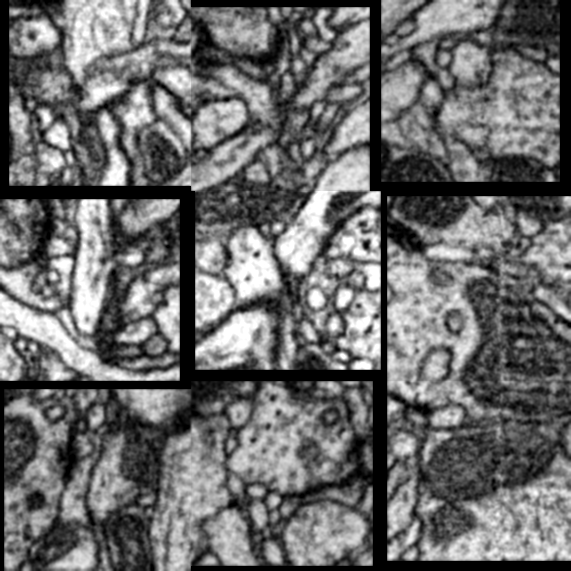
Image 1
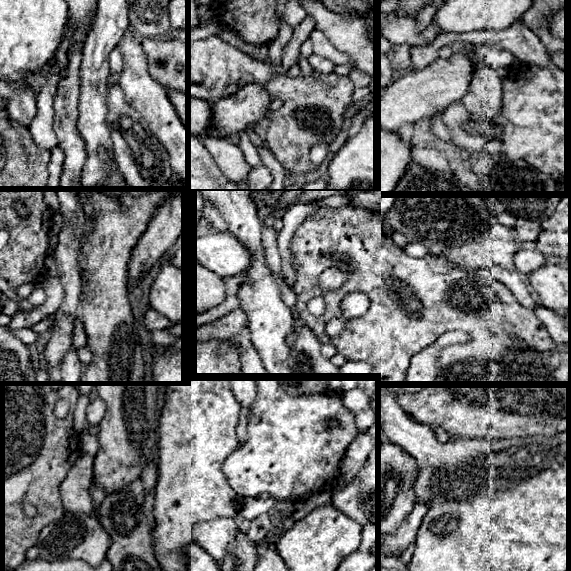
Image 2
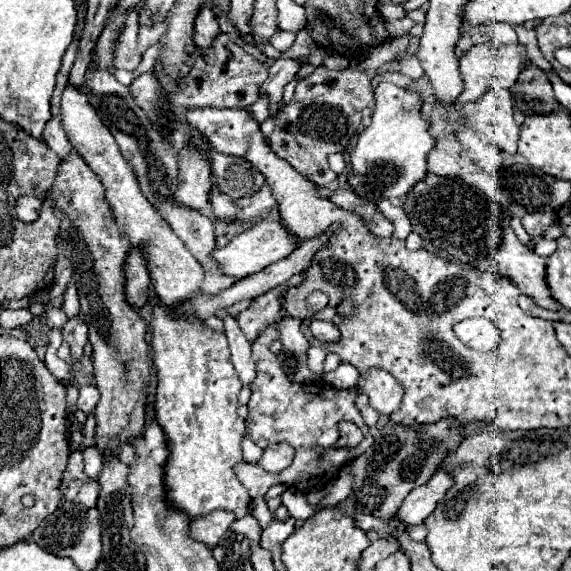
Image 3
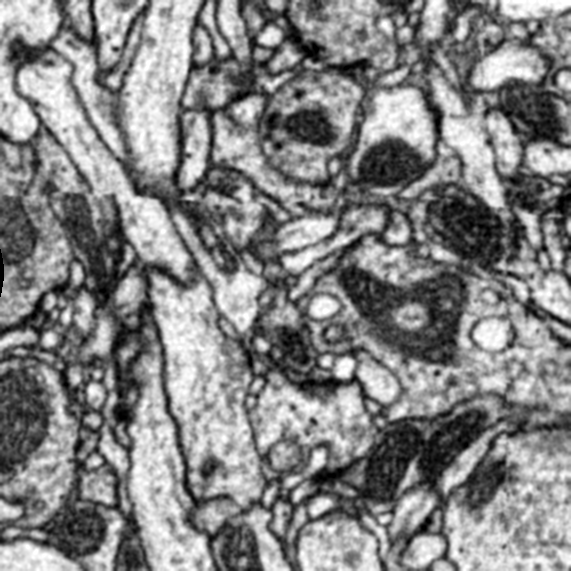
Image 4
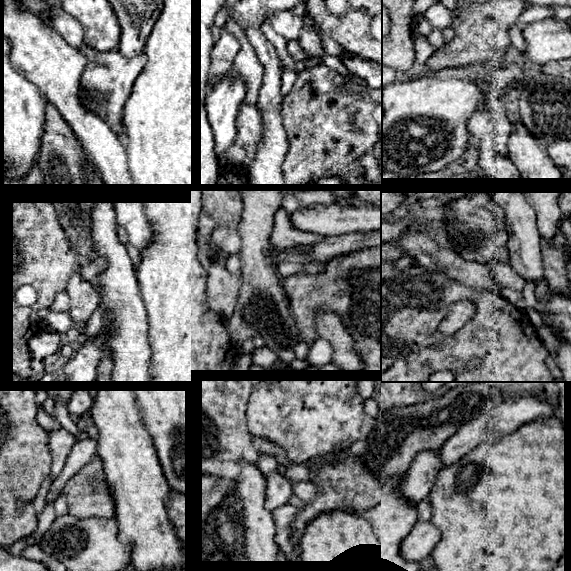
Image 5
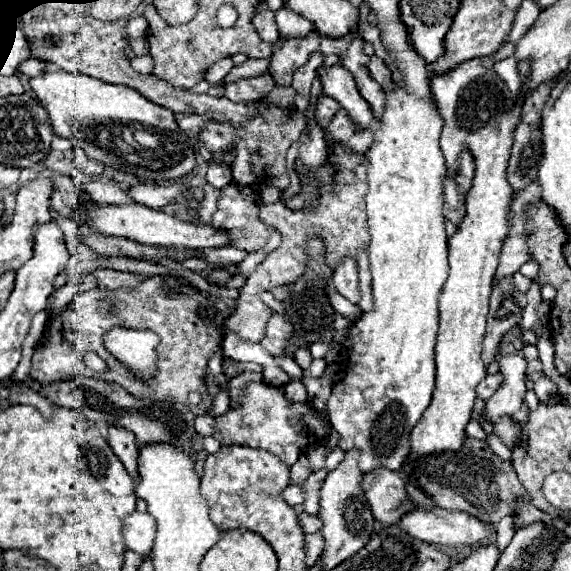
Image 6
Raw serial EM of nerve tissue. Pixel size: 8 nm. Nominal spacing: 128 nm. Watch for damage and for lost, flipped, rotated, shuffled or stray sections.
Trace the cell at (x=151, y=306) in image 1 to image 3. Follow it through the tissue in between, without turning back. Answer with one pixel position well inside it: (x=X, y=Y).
(x=267, y=242)

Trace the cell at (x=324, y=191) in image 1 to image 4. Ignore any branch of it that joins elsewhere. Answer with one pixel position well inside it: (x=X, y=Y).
(x=397, y=142)

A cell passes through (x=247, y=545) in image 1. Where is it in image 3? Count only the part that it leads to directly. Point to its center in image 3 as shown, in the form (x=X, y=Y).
(x=208, y=530)

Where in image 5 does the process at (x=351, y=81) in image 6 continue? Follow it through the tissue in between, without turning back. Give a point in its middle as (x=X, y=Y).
(x=222, y=104)

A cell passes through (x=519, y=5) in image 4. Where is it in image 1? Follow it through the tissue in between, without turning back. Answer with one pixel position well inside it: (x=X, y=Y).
(x=475, y=0)

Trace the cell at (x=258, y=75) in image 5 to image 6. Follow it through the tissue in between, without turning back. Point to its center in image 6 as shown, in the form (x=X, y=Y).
(x=326, y=107)

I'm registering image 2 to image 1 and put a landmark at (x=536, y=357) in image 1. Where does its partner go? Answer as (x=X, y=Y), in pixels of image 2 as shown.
(x=527, y=359)

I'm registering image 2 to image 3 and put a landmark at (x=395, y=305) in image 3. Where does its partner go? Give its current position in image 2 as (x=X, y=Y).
(x=392, y=312)

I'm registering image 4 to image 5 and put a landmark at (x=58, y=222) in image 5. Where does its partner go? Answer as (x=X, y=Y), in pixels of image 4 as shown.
(x=57, y=211)

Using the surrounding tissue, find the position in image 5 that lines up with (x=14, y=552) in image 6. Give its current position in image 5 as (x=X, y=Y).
(x=548, y=554)

